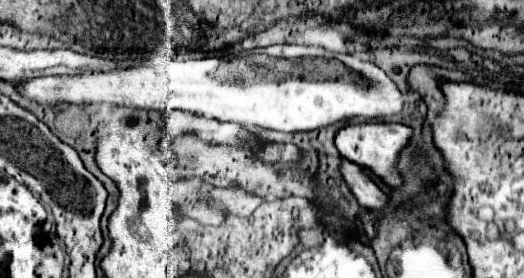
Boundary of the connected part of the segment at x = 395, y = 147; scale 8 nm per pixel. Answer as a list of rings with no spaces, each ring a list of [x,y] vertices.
[[[374,122],[352,124],[352,126],[342,128],[336,134],[336,146],[346,160],[374,172],[380,180],[384,180],[390,188],[396,190],[396,188],[402,188],[402,184],[404,184],[404,176],[398,170],[400,152],[406,148],[406,144],[410,144],[412,134],[414,134],[414,130],[404,124],[382,124],[382,122],[380,124],[374,124]]]

